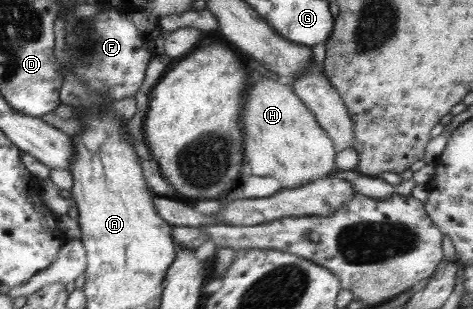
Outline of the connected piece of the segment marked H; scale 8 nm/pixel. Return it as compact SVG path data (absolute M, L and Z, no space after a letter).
M277 79L254 83L246 89L244 107L244 163L250 167L251 175L272 177L280 181L280 190L295 189L311 181L326 177L334 167L335 149L331 137L320 127L310 110L294 95L290 83Z

